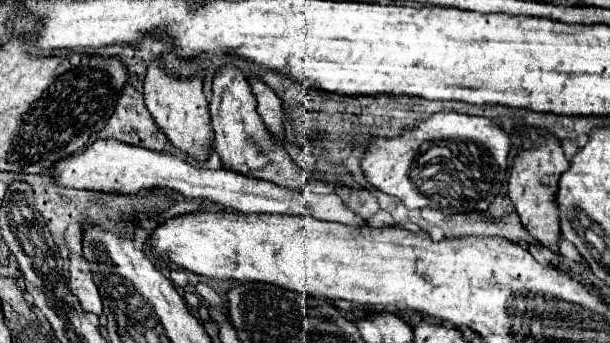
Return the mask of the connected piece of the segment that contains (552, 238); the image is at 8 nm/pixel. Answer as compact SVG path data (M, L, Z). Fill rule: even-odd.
M528 131L526 137L530 137L534 141L534 149L532 151L522 151L512 167L510 173L510 181L508 181L508 195L510 201L516 207L516 213L520 217L522 227L546 249L550 249L552 253L560 255L560 211L558 211L558 203L556 203L556 193L558 193L558 181L560 175L570 167L570 163L564 157L564 151L560 147L560 143L554 137L544 137L540 139L540 135L536 131Z

